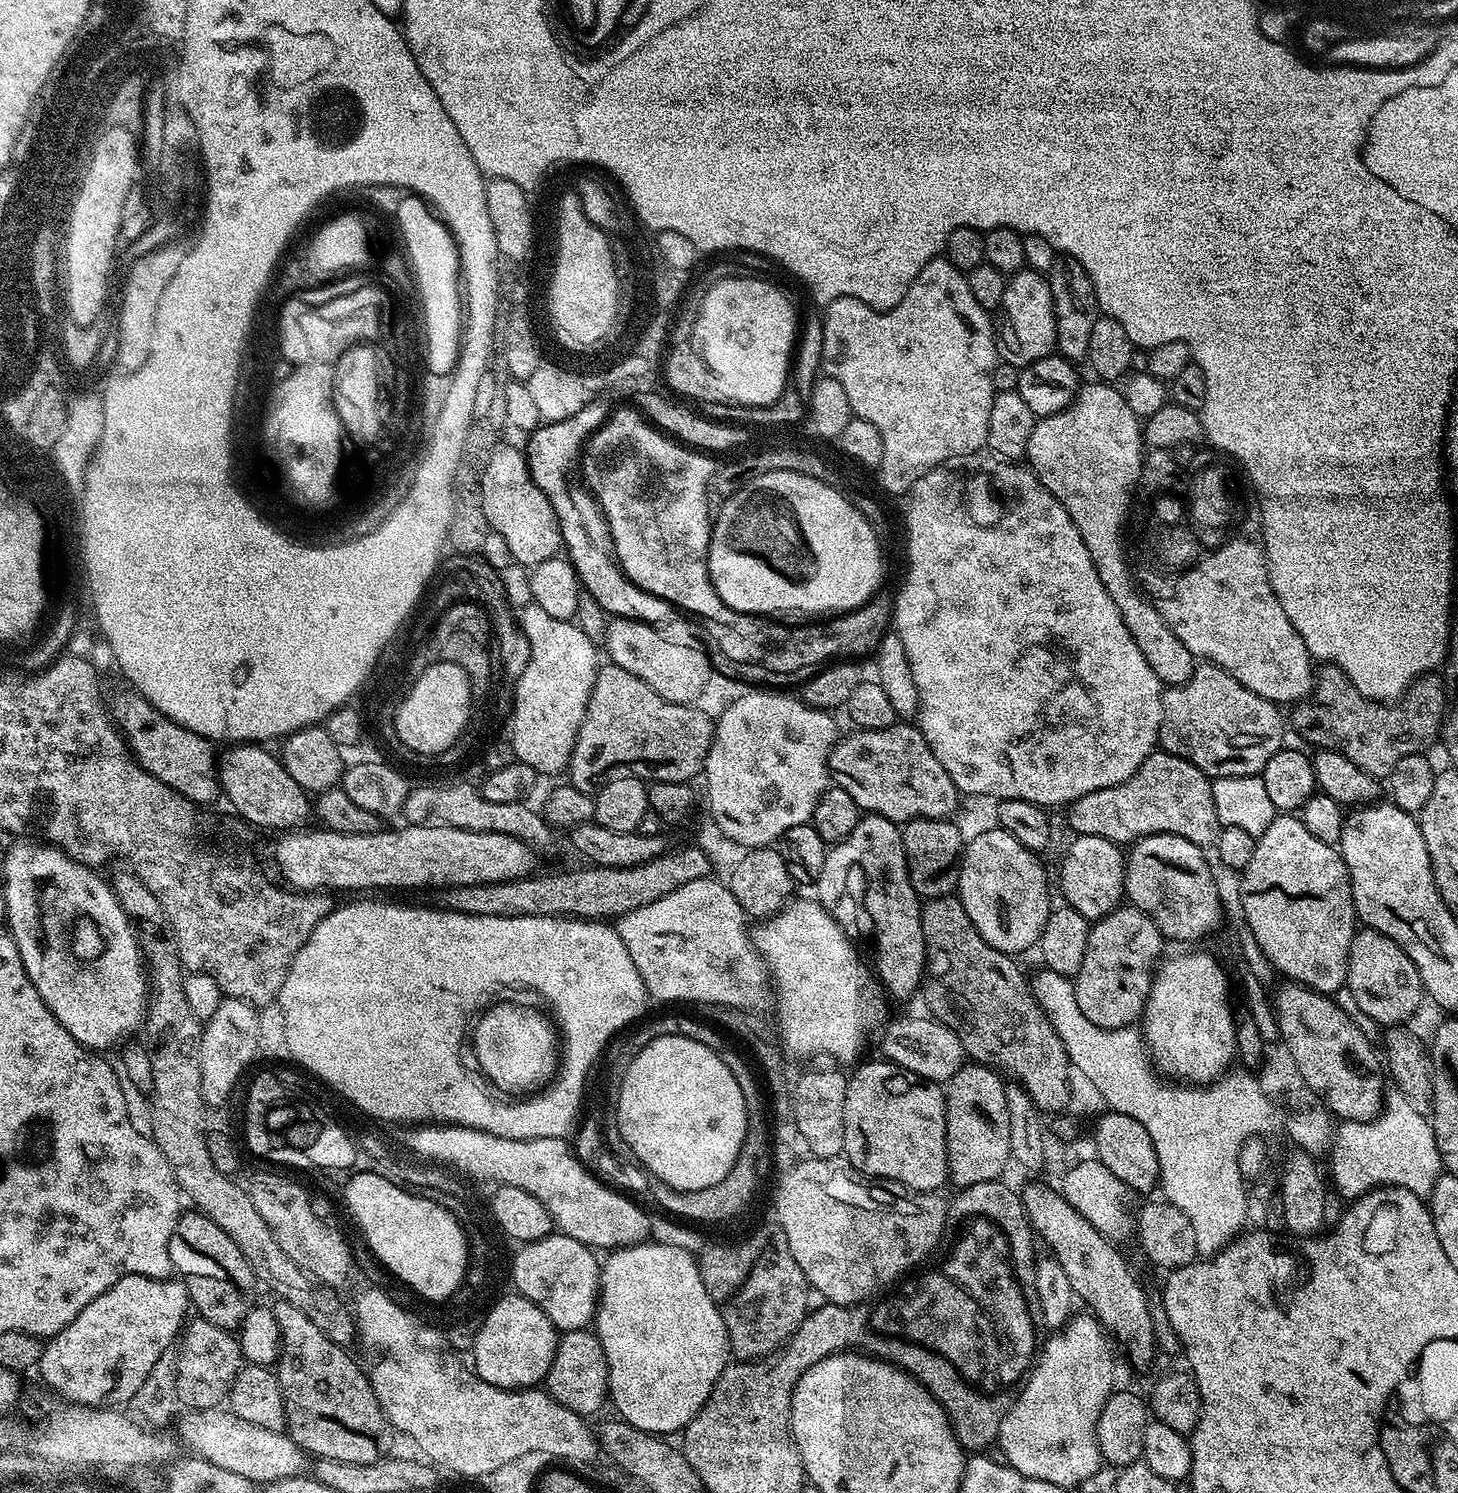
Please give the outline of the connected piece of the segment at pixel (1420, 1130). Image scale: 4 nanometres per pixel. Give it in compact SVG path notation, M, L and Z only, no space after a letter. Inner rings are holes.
M1395 1090L1389 1091L1384 1097L1384 1102L1379 1116L1374 1120L1346 1120L1335 1125L1330 1141L1332 1152L1332 1180L1340 1191L1344 1202L1351 1202L1371 1192L1373 1188L1391 1186L1405 1188L1421 1198L1428 1198L1434 1190L1435 1183L1442 1175L1440 1151L1438 1142L1434 1138L1432 1121L1429 1117L1418 1114L1414 1106Z

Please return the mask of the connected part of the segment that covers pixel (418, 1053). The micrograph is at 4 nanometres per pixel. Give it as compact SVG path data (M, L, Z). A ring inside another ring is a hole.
M356 900L353 904L342 905L341 908L340 905L333 907L328 916L322 918L318 926L314 926L302 950L298 950L286 974L286 982L282 984L278 1005L280 1004L280 1014L284 1017L283 1047L290 1050L292 1058L300 1056L301 1065L322 1070L327 1076L334 1078L334 1082L342 1086L343 1092L348 1092L352 1100L358 1101L356 1108L376 1120L460 1124L464 1128L489 1132L498 1138L533 1140L536 1138L536 1122L522 1110L520 1104L496 1104L496 1100L488 1100L488 1096L484 1096L480 1088L472 1088L472 1084L468 1084L468 1076L464 1076L464 1072L460 1072L460 1064L456 1064L456 1040L460 1040L460 1024L464 1024L464 1012L468 1012L468 1004L476 1000L476 992L480 992L480 988L488 988L488 984L496 984L496 980L524 980L524 984L536 984L536 988L540 988L540 992L544 992L544 996L548 996L548 1000L556 1004L560 1020L568 1020L570 1016L580 1012L596 1018L602 1026L608 1026L610 1030L619 1033L645 1015L643 1012L646 993L642 978L638 974L638 966L634 966L634 958L630 958L630 950L626 950L615 927L600 920L562 916L479 916L440 908L419 908L416 904L387 904L384 900Z

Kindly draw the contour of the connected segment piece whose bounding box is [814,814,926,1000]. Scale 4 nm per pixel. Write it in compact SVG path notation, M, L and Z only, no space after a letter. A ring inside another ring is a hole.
M871 814L861 815L860 821L854 826L854 830L850 830L848 837L828 848L822 874L814 882L814 889L816 888L815 895L822 907L839 922L841 930L848 937L857 941L869 940L872 943L872 952L876 955L874 972L883 991L889 997L897 996L904 1000L915 992L917 995L926 975L926 957L920 917L922 900L917 896L908 877L906 854L900 833L901 829L892 820Z

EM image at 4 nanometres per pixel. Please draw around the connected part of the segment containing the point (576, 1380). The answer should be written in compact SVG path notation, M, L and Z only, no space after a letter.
M579 1328L573 1332L563 1333L559 1337L554 1354L554 1362L550 1366L546 1377L546 1390L562 1406L574 1410L579 1416L591 1417L591 1412L599 1410L609 1399L608 1394L608 1359L606 1350L602 1346L599 1336L588 1328Z

